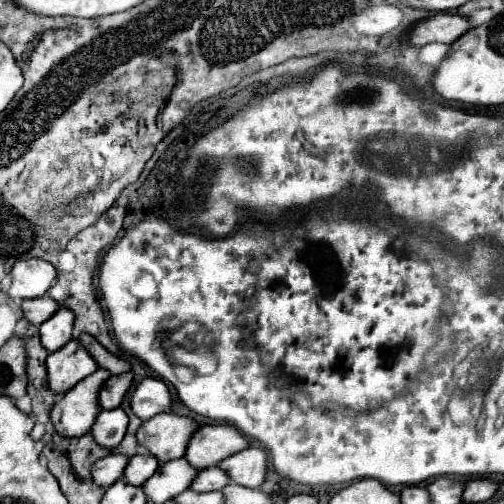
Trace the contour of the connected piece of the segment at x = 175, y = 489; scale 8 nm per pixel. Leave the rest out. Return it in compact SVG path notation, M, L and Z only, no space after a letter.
M184 457L168 461L160 465L158 471L144 483L146 497L154 503L164 503L168 499L174 499L182 491L190 489L196 475L198 471L190 467L190 463Z

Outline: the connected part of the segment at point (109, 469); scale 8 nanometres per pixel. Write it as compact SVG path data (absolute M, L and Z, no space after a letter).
M110 453L108 457L96 461L94 471L92 471L94 481L100 487L110 487L114 481L118 481L124 475L124 469L126 469L128 461L130 461L130 457L120 455L120 453Z

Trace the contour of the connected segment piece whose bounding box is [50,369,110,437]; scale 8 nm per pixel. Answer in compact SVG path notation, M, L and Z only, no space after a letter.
M98 369L96 373L82 379L74 389L56 399L50 417L62 437L82 437L92 429L98 413L102 411L98 393L108 377L110 371Z

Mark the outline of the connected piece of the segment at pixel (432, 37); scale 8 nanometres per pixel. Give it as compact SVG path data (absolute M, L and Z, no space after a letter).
M436 13L424 21L420 21L408 35L410 45L422 47L428 43L454 43L460 39L468 29L470 21L462 15L452 15L452 13Z

